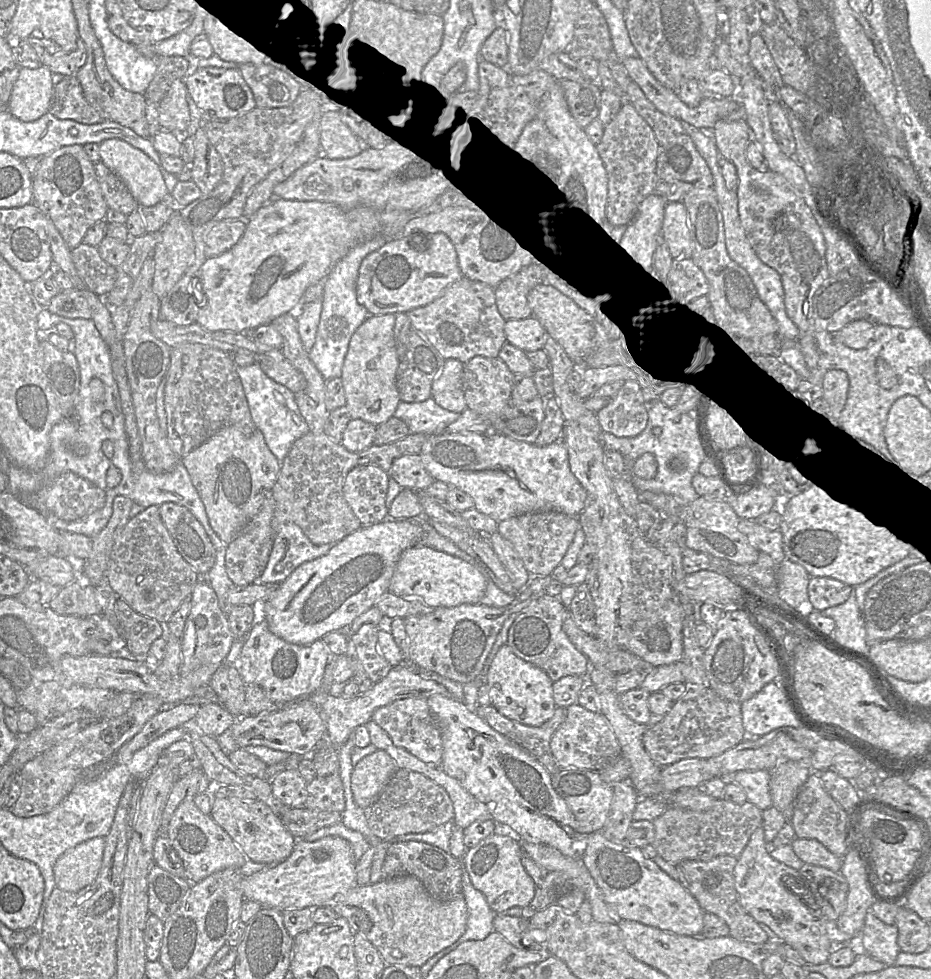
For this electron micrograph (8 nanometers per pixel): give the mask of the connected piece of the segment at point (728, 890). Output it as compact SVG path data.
M720 855L708 861L684 860L675 865L679 875L678 881L697 900L705 911L720 917L729 927L729 936L740 941L762 944L769 936L760 924L748 914L740 904L734 883L734 868L737 858Z

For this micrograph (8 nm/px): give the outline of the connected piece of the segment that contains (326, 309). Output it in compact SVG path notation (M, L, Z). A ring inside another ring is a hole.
M375 236L353 247L332 268L324 281L322 311L316 333L316 340L309 351L309 357L322 377L327 381L341 377L342 367L352 335L357 328L372 315L357 301L356 283L362 260L370 253L382 247L388 238Z

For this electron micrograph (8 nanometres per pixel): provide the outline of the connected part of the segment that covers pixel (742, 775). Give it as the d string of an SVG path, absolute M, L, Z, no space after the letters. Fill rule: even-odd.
M770 770L739 771L724 778L738 784L745 791L747 801L760 810L766 810L773 805L770 795Z

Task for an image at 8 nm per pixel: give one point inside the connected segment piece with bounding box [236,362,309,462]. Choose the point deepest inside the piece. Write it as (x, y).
(274, 412)

